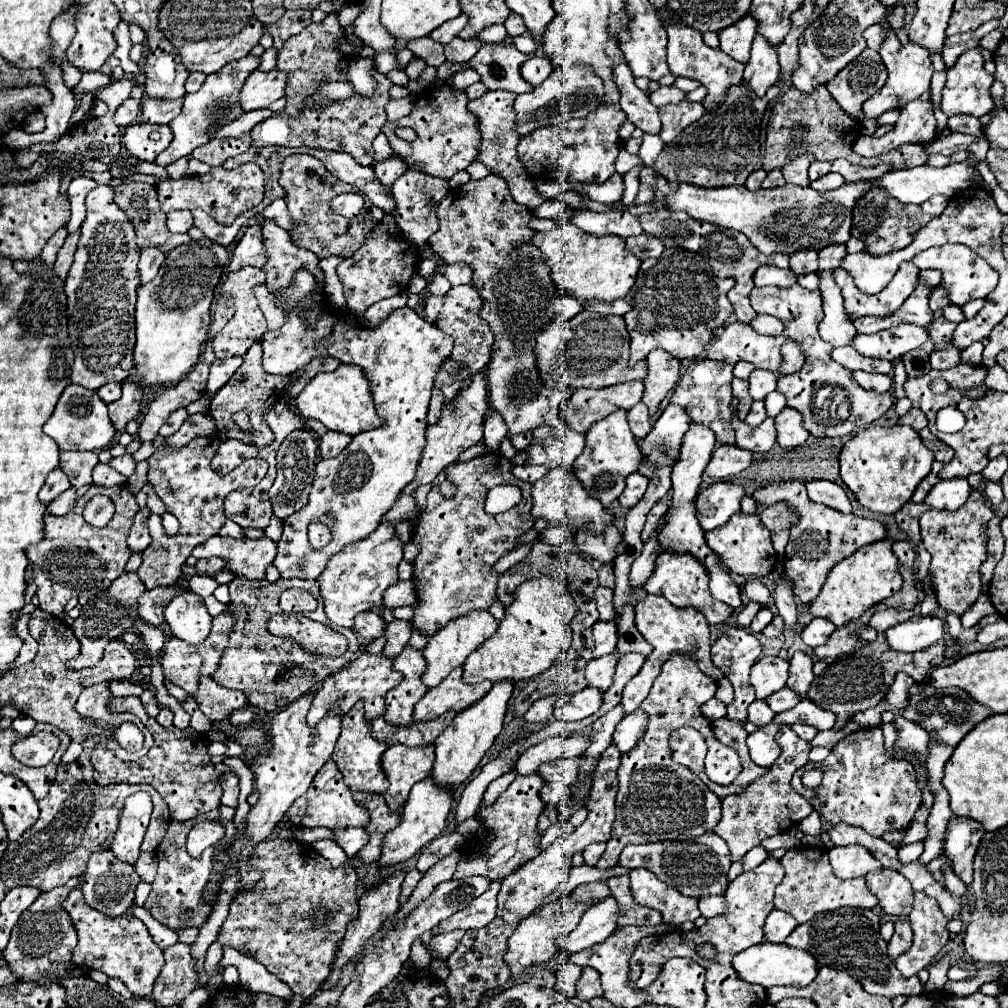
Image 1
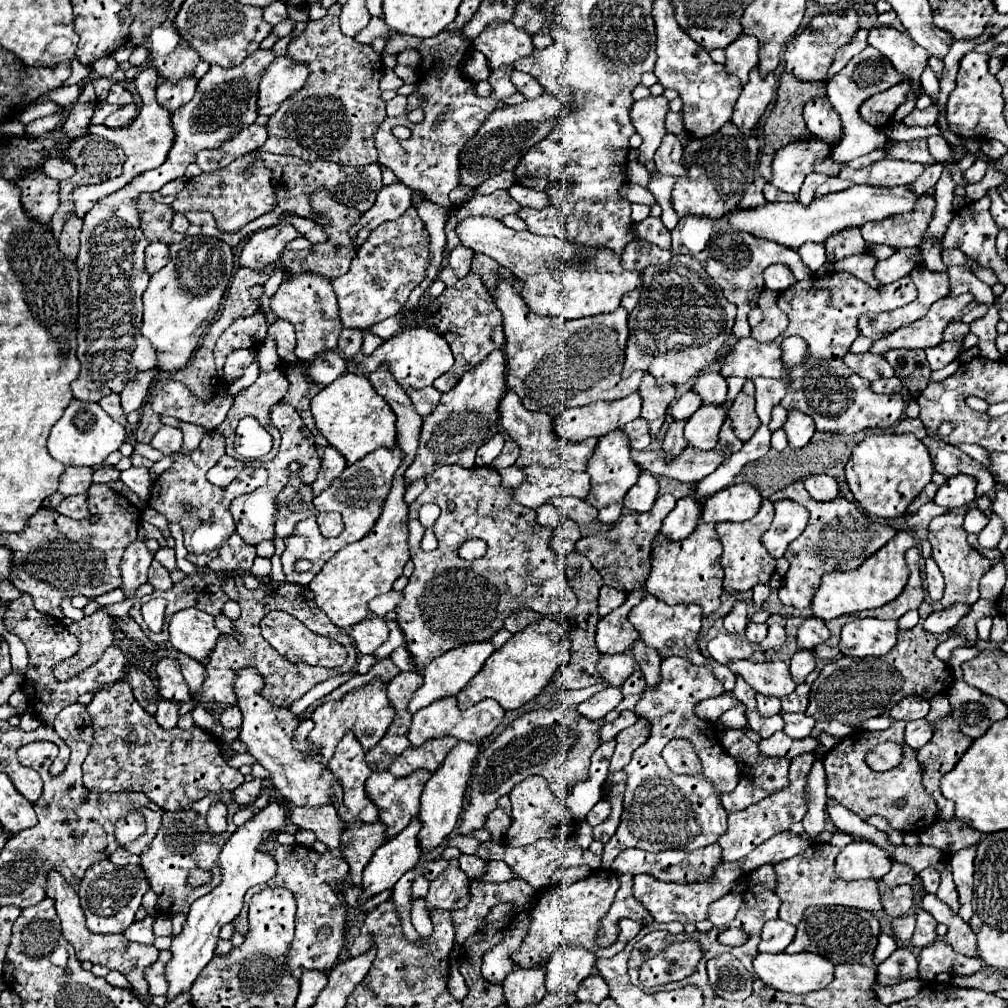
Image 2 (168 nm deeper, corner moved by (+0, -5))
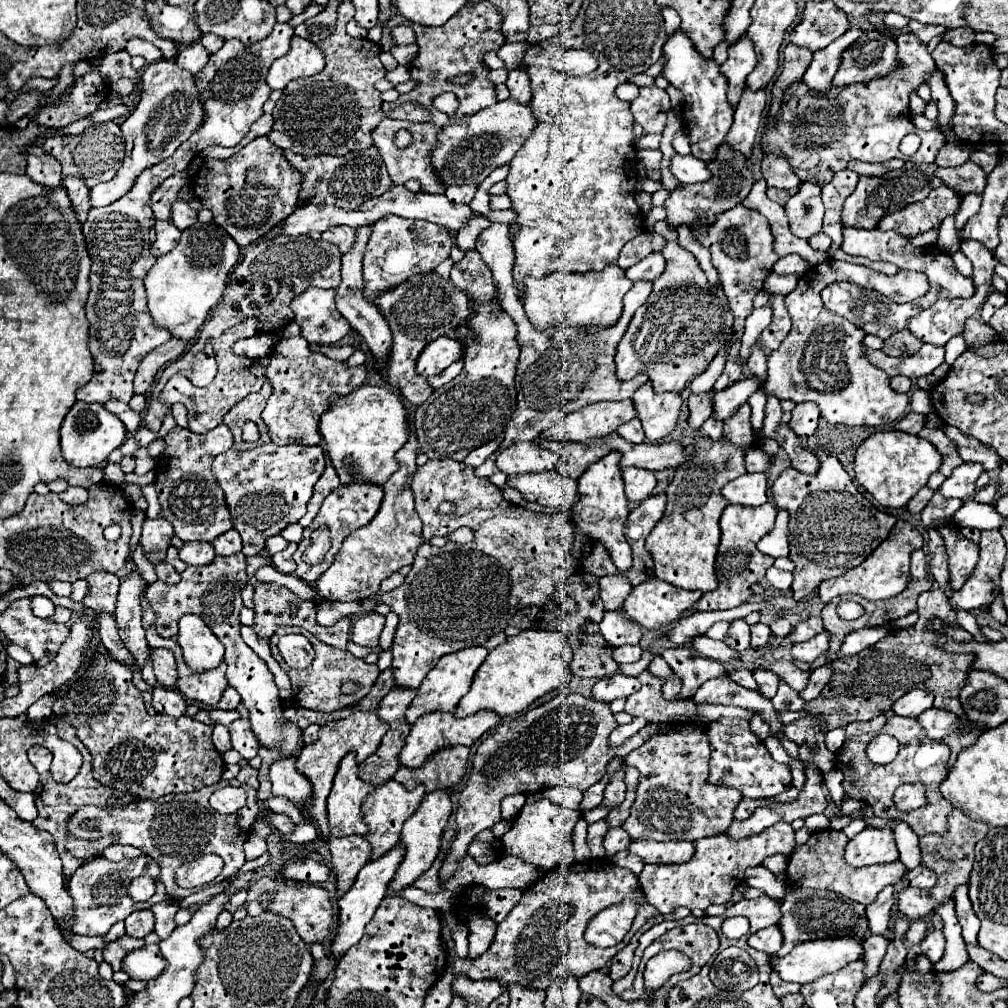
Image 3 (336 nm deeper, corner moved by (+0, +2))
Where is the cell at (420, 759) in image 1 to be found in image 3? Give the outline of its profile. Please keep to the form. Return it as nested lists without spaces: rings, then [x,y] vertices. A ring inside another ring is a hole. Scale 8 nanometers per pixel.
[[[388,780],[380,788],[376,788],[370,796],[366,796],[366,800],[362,804],[362,810],[364,810],[364,822],[370,828],[370,832],[366,834],[366,840],[372,846],[370,860],[376,860],[376,858],[384,856],[388,850],[392,850],[392,846],[398,844],[400,832],[402,832],[402,824],[418,810],[420,802],[424,800],[424,794],[426,794],[424,786],[416,786],[414,790],[406,790],[404,786],[400,786],[400,782]]]

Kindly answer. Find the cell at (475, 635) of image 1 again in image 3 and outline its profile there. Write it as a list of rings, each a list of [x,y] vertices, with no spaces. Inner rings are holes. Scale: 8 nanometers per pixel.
[[[482,646],[464,648],[460,652],[452,652],[448,656],[442,656],[438,660],[438,664],[422,680],[416,698],[412,700],[412,704],[406,710],[406,722],[412,726],[422,714],[428,714],[428,712],[452,712],[458,706],[460,698],[464,694],[468,694],[472,678],[476,674],[476,670],[480,668],[480,664],[486,660],[486,656],[488,656],[488,650],[482,648]]]

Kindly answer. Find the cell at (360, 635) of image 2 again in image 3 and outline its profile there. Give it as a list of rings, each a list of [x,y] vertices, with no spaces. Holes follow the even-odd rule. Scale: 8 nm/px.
[[[370,612],[370,614],[356,620],[350,638],[360,646],[374,648],[374,646],[378,646],[378,638],[380,638],[382,628],[384,628],[384,616]]]

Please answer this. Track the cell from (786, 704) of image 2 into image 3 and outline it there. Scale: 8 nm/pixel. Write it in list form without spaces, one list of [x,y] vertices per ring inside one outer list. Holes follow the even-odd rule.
[[[824,664],[824,666],[816,668],[816,670],[812,672],[812,676],[810,676],[810,682],[808,682],[806,690],[802,690],[800,696],[802,696],[804,700],[814,700],[814,698],[818,698],[820,692],[824,690],[824,686],[826,686],[830,680],[832,680],[832,666],[830,666],[830,664]]]

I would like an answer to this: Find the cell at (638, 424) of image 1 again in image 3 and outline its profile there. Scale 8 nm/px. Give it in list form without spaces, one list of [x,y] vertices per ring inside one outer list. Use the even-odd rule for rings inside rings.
[[[632,418],[632,420],[630,420],[630,422],[626,422],[624,426],[620,426],[620,428],[618,428],[618,434],[620,434],[624,440],[634,442],[634,444],[638,444],[638,442],[644,442],[644,440],[646,440],[644,430],[642,430],[642,422],[640,422],[638,418]]]

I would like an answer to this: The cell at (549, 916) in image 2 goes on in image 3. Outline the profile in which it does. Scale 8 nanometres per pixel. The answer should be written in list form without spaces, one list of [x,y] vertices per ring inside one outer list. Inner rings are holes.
[[[596,858],[582,864],[572,864],[556,870],[548,870],[534,886],[524,890],[522,900],[508,914],[508,918],[498,924],[496,938],[488,952],[476,960],[458,958],[454,964],[456,972],[466,974],[472,980],[492,980],[498,978],[502,986],[528,986],[530,990],[546,990],[552,980],[564,976],[584,976],[588,972],[604,968],[616,952],[624,946],[596,948],[584,940],[584,930],[588,922],[608,906],[620,904],[624,898],[640,898],[640,910],[634,918],[630,932],[624,936],[624,946],[630,938],[650,920],[658,916],[658,910],[646,902],[638,876],[628,868],[616,866],[608,858]]]

